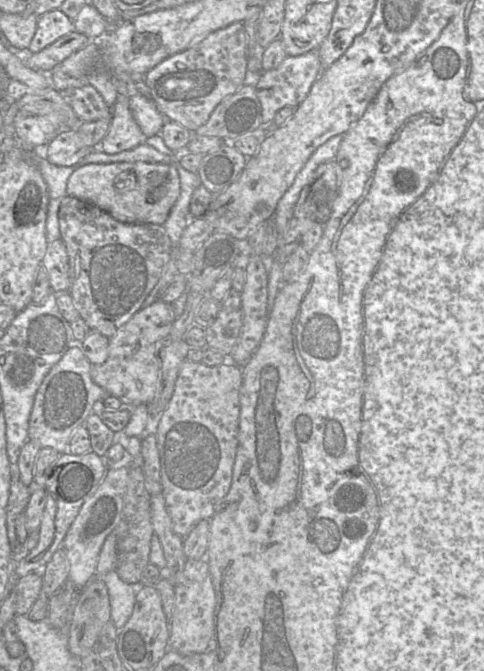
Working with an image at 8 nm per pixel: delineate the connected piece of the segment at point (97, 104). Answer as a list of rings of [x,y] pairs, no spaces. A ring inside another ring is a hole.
[[[90,84],[72,88],[65,93],[73,111],[83,122],[112,118],[112,108],[101,94]]]

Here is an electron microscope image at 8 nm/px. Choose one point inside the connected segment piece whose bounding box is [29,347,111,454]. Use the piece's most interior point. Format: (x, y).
(63, 402)

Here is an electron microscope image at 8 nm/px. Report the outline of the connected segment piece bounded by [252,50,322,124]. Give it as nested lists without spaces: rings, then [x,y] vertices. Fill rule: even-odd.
[[[317,50],[299,56],[286,56],[276,68],[262,71],[252,83],[260,101],[262,123],[274,121],[277,111],[285,106],[296,108],[307,96],[321,71],[322,67]]]

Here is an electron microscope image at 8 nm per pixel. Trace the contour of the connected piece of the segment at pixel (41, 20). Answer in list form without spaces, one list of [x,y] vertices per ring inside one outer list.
[[[60,8],[45,12],[38,18],[36,31],[28,50],[37,53],[73,30],[74,21]]]

